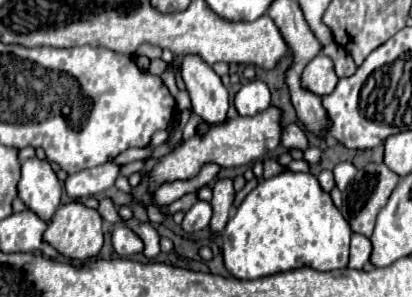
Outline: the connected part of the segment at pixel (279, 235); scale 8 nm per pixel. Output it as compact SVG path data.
M280 173L264 179L242 201L222 233L226 269L236 279L260 279L300 267L332 271L348 267L350 223L312 173Z

